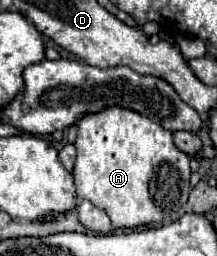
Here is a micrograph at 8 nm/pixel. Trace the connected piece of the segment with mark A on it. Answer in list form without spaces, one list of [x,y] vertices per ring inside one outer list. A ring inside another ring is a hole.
[[[106,108],[98,114],[88,114],[78,120],[74,186],[76,194],[94,206],[102,208],[114,228],[136,228],[152,222],[164,222],[166,216],[180,210],[190,194],[190,168],[188,156],[172,142],[172,132],[158,128],[150,118],[124,108]]]

